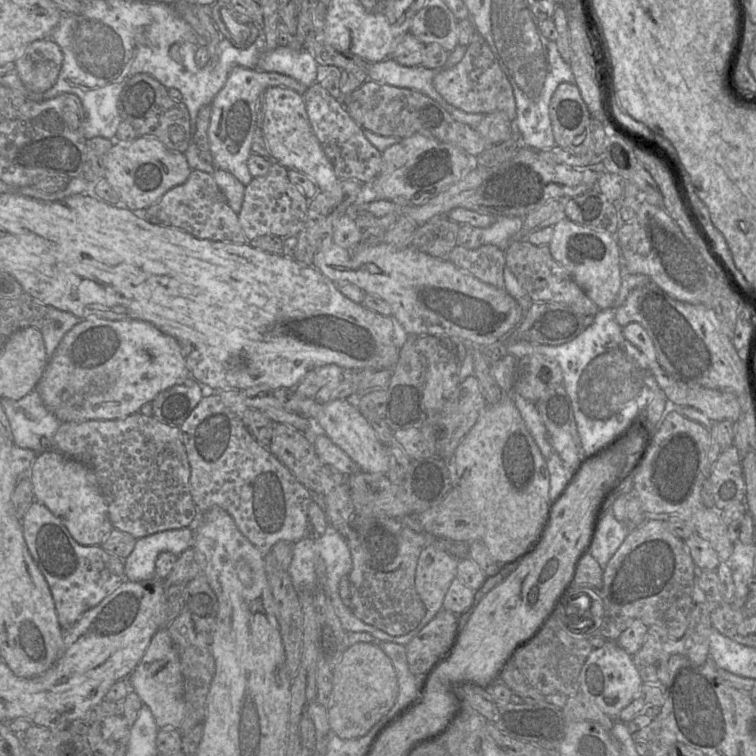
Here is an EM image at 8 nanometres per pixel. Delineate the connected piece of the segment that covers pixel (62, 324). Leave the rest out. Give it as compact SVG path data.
M47 306L48 322L39 331L42 334L47 362L52 357L63 336L73 328L80 319L70 312Z

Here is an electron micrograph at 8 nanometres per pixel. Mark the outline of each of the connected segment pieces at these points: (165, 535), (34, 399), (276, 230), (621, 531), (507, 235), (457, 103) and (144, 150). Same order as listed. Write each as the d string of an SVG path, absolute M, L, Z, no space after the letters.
M183 527L156 532L138 538L133 551L124 559L125 577L131 581L144 581L156 576L155 565L158 555L168 551L177 557L192 547L194 531Z
M33 389L17 400L1 399L10 424L12 442L37 454L49 449L61 421L47 409L37 390Z
M271 161L267 174L253 178L245 186L243 203L238 220L248 241L263 235L282 238L297 236L303 228L309 200L288 178L288 169Z
M612 496L607 502L605 512L598 523L588 552L602 569L607 565L630 532L628 525L619 522L612 512L612 503L616 498Z
M496 217L494 223L487 228L474 227L468 241L461 245L476 249L489 244L505 250L518 236L523 223L523 218L520 217Z
M475 33L466 46L465 54L455 66L440 71L433 78L435 90L455 108L466 113L501 112L513 122L516 103L512 86L485 39Z
M138 136L132 141L113 141L106 159L104 178L118 194L122 206L143 211L158 202L171 188L183 184L192 169L185 152L169 150L154 136Z

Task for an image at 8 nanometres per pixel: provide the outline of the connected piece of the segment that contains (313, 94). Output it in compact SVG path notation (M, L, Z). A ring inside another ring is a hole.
M314 83L303 94L311 128L338 179L356 180L361 184L372 181L381 169L379 152L363 135L341 100L334 98L320 84Z

